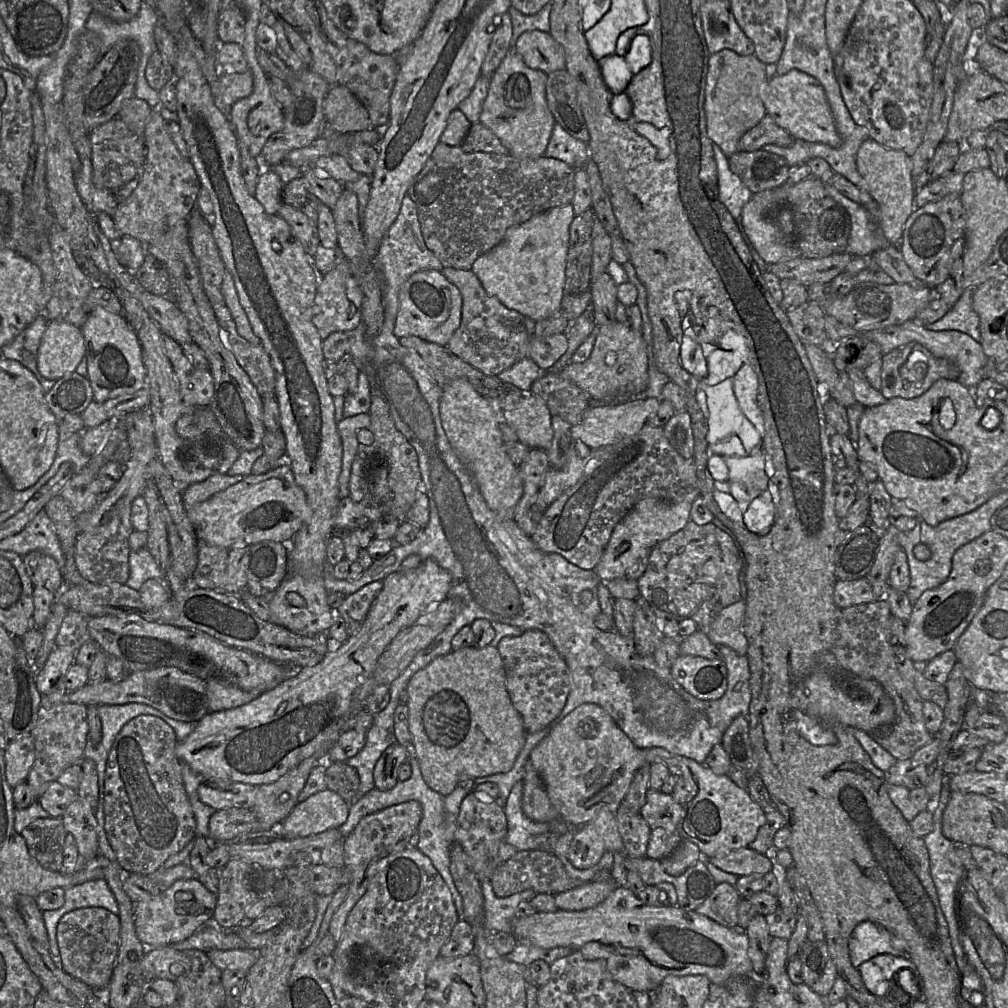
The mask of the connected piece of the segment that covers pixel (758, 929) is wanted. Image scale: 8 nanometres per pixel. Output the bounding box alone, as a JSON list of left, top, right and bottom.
[744,913,772,975]

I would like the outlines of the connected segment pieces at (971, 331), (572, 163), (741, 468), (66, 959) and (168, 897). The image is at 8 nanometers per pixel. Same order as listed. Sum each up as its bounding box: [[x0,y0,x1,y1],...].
[[926,289,981,343],[544,122,590,169],[724,449,770,500],[56,907,120,991],[134,879,217,948]]

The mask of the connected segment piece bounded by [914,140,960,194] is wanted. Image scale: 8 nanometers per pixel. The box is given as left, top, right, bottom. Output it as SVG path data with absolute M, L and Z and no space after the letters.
M943 140L921 174L914 178L915 194L928 183L952 172L959 155L959 142Z

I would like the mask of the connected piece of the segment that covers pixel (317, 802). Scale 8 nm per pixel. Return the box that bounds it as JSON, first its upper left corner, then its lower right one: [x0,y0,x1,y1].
[273,788,350,838]

